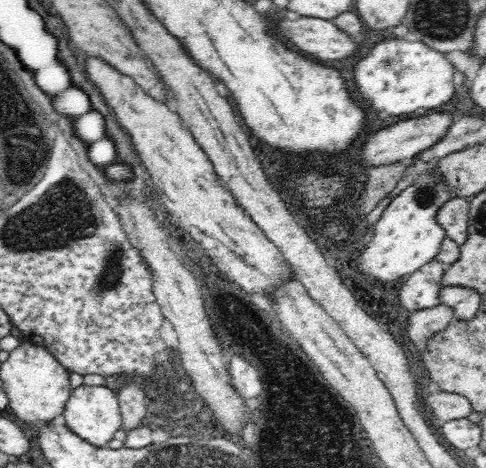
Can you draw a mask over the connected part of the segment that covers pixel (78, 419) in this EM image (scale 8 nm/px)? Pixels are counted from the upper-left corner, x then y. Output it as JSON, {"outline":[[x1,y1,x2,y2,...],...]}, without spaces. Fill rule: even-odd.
{"outline":[[80,385,72,389,63,410,65,425,85,442,97,448,107,447,113,440,116,431,121,427,121,410,116,394,106,385]]}

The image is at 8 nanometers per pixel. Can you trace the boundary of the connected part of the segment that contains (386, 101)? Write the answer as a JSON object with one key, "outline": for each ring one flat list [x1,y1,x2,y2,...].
{"outline":[[384,40,370,48,352,70,350,84,354,96,362,106,370,106,376,112,388,112,390,116,412,114,420,108,436,108,452,100,454,96,454,66,442,55,420,41]]}

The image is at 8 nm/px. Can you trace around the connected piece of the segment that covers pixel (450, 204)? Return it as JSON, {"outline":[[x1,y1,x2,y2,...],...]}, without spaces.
{"outline":[[454,197,446,200,438,210,435,220,444,229,447,238,456,244,464,244,469,234,469,198]]}

